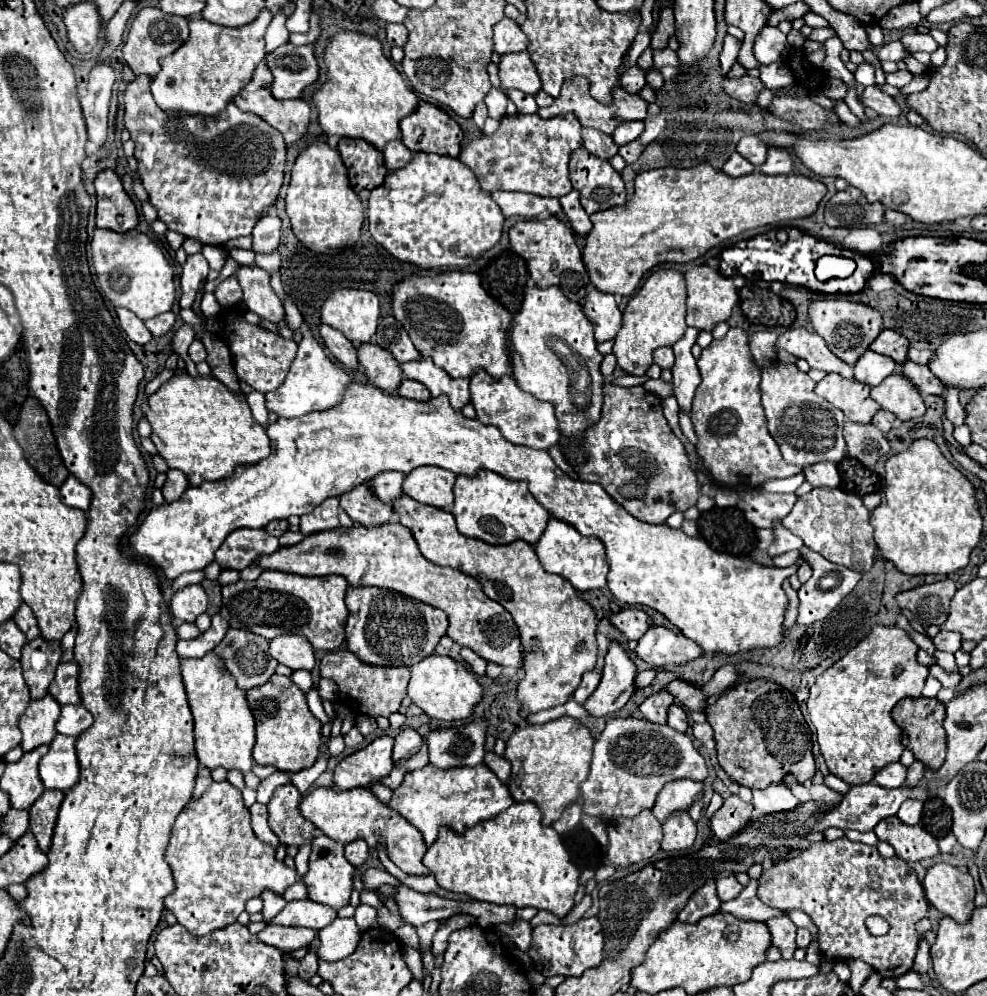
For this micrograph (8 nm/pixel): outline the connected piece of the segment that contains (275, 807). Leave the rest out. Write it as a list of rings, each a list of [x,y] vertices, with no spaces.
[[[290,783],[280,785],[268,803],[270,829],[278,835],[278,839],[284,845],[302,847],[316,835],[316,827],[300,815],[298,803],[300,803],[300,791]]]

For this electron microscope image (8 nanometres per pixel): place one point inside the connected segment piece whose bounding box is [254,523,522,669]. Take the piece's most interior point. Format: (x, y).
(387, 556)

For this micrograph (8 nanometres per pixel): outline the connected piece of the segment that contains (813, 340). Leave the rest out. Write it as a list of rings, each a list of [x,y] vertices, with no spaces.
[[[786,329],[778,337],[778,349],[784,349],[804,361],[812,369],[822,369],[822,371],[834,371],[846,379],[854,379],[852,367],[838,359],[824,343],[824,339],[816,333],[810,333],[808,329]]]

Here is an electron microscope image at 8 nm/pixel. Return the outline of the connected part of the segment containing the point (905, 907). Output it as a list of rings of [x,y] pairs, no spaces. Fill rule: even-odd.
[[[846,837],[812,843],[798,857],[764,869],[758,879],[758,897],[776,909],[804,911],[818,927],[818,943],[824,959],[862,959],[880,977],[890,979],[912,969],[918,951],[914,925],[928,915],[924,889],[918,883],[916,871],[906,861],[898,857],[882,859],[876,847],[848,841]],[[870,915],[884,917],[890,931],[874,937],[864,923]]]

